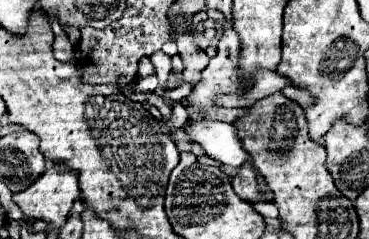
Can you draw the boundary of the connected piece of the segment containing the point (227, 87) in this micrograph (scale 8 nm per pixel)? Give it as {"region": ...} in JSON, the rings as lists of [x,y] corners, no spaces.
{"region":[[[226,22],[224,24],[224,30],[222,30],[222,36],[218,40],[218,54],[214,58],[210,58],[208,68],[202,72],[202,80],[196,84],[194,92],[188,96],[188,102],[190,102],[190,108],[188,108],[190,120],[208,118],[208,120],[234,122],[234,120],[238,120],[238,118],[242,118],[246,114],[244,108],[216,108],[214,106],[214,98],[220,92],[224,92],[224,94],[244,94],[246,92],[238,84],[238,66],[236,66],[238,64],[238,56],[240,56],[240,40],[238,40],[238,34],[232,28],[232,22]]]}

